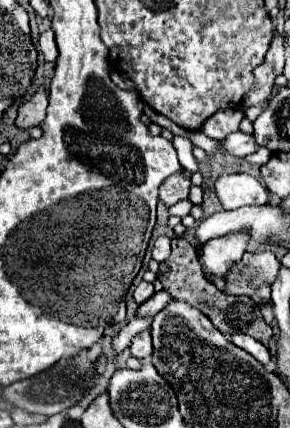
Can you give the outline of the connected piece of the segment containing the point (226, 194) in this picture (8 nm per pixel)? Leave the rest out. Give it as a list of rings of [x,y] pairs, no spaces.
[[[225,173],[215,181],[215,193],[225,209],[239,209],[245,205],[265,205],[269,195],[265,187],[247,173]]]

